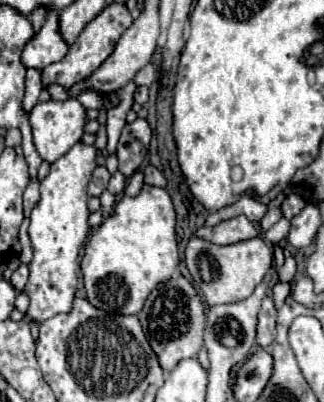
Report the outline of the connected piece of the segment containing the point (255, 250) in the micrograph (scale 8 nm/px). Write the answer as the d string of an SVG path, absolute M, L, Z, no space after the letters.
M193 235L185 247L185 263L205 303L221 305L243 301L253 293L253 289L265 279L267 271L273 265L273 251L261 237L253 237L231 245L215 245L207 239Z

